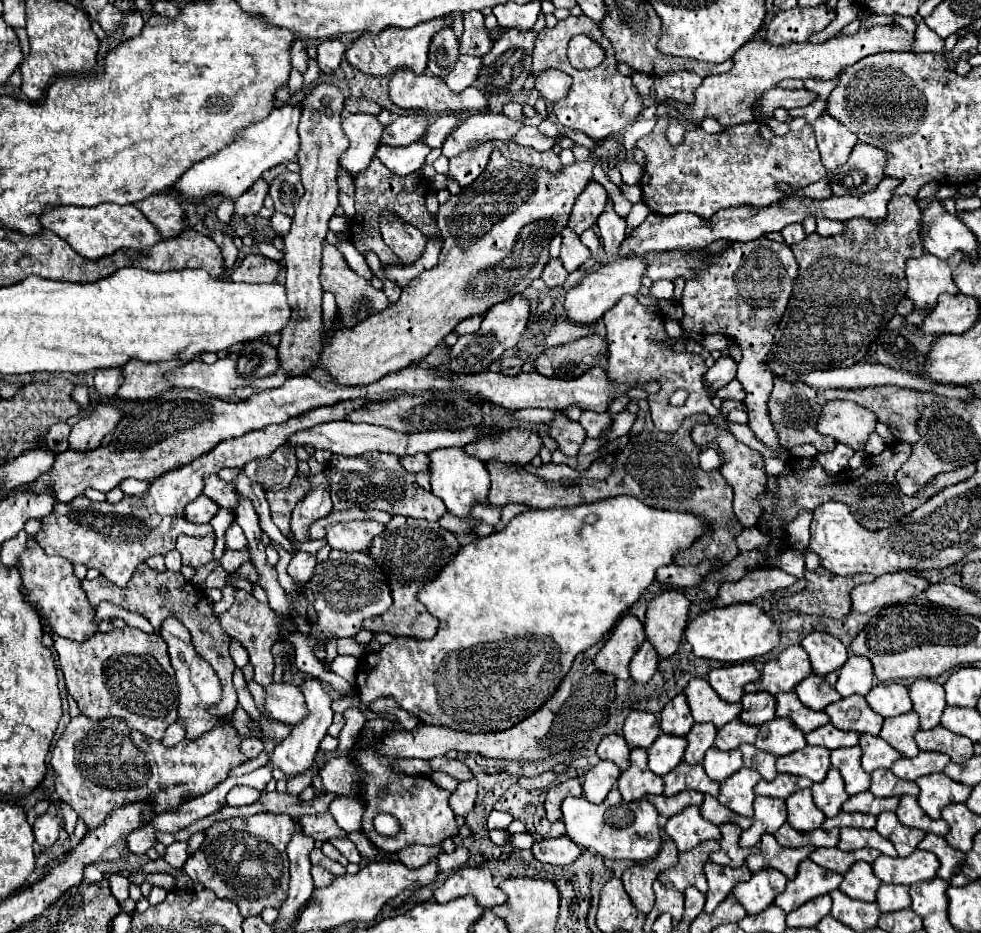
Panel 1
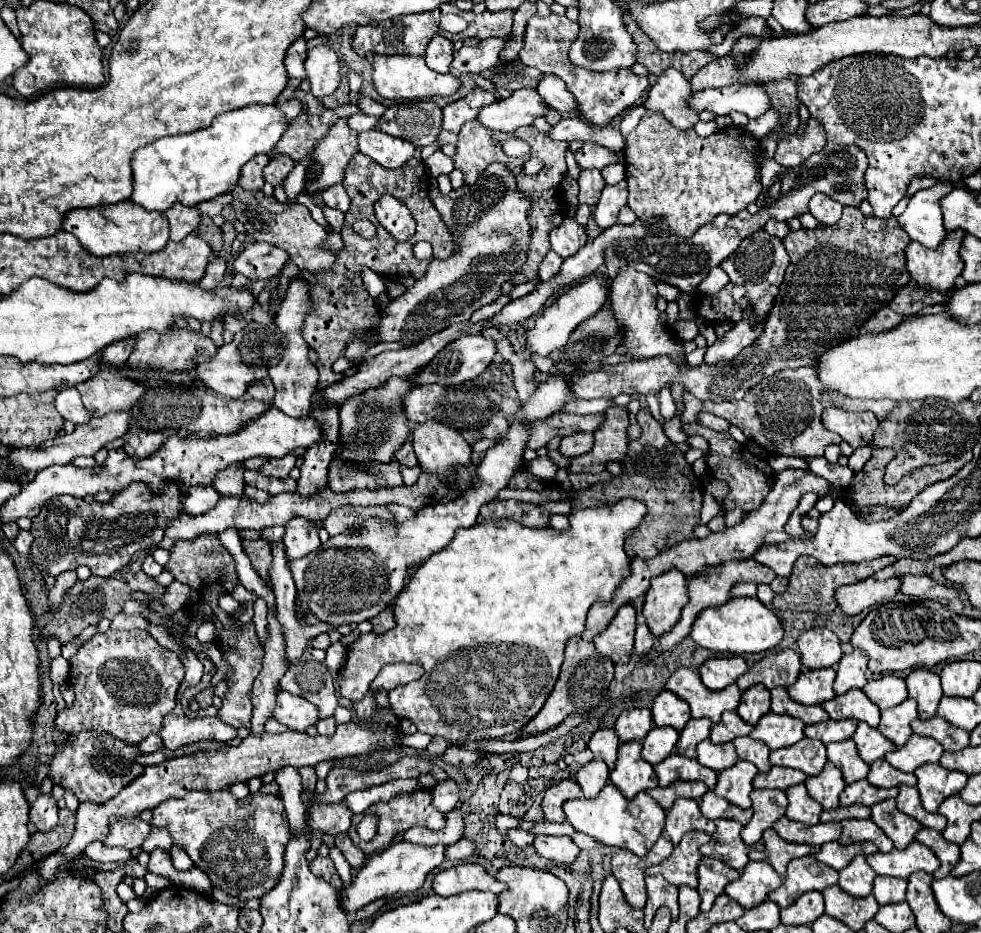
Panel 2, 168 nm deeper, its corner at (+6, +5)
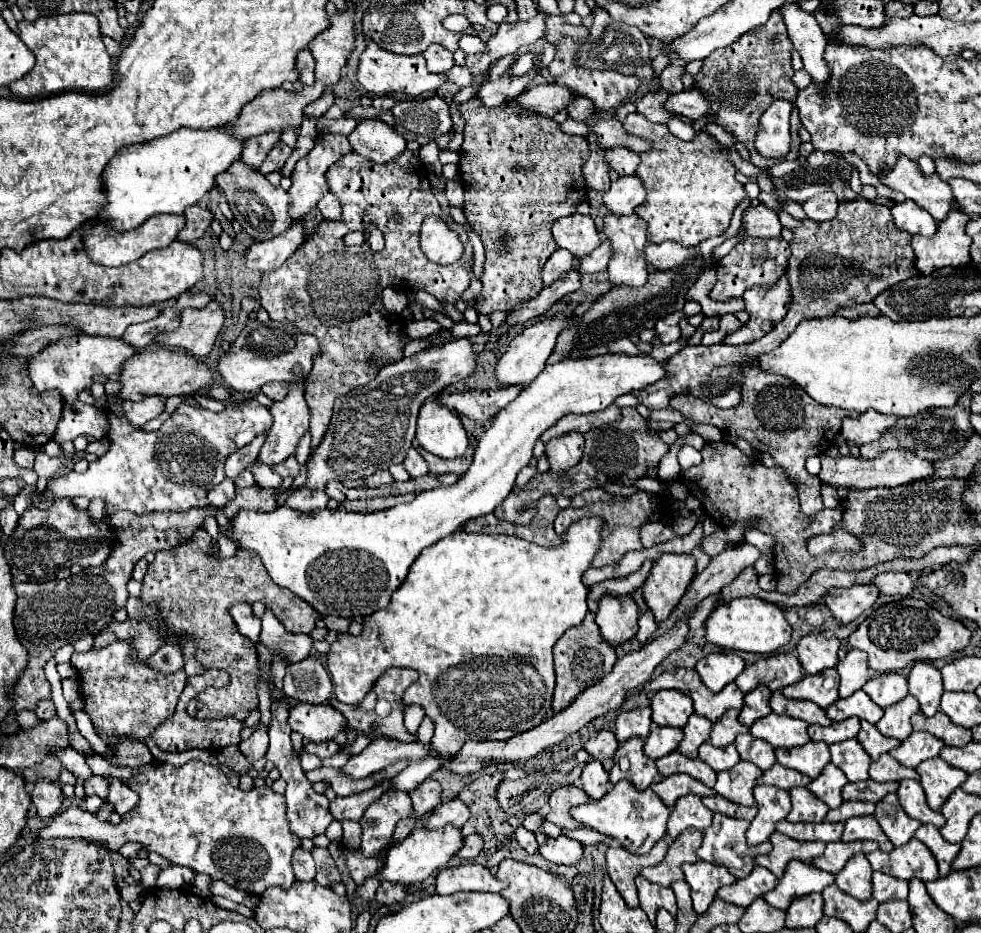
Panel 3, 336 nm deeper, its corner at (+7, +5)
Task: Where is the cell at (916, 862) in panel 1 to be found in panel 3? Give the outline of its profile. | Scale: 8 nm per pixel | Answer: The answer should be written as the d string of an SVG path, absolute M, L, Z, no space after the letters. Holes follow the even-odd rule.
M911 838L905 846L893 848L887 854L883 850L875 850L867 854L867 860L873 866L873 870L901 880L919 878L927 882L939 878L937 862L933 860L933 854L925 848L925 844L921 844L915 838Z

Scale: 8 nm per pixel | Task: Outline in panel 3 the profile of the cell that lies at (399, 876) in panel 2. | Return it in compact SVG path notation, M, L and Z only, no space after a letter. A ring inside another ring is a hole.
M417 826L407 838L403 838L399 844L389 846L387 854L385 854L385 866L383 866L383 878L389 882L397 882L397 884L405 884L405 886L413 886L413 884L421 884L425 882L437 868L443 868L451 856L457 854L457 850L463 844L463 836L461 830L453 828L453 826L443 826L435 832L423 830L421 826Z

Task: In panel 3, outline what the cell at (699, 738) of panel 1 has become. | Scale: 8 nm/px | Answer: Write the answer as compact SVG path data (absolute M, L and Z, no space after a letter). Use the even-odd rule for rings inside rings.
M691 714L687 726L683 728L683 740L679 742L679 752L685 754L687 758L695 758L697 756L697 748L709 740L709 734L711 734L711 722L703 716L697 716L697 714Z

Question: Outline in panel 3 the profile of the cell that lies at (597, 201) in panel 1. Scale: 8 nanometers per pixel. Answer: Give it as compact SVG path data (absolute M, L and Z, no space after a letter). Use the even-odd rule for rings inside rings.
M597 144L589 146L589 160L583 164L583 178L591 192L605 194L609 190L609 166L603 158L603 150Z

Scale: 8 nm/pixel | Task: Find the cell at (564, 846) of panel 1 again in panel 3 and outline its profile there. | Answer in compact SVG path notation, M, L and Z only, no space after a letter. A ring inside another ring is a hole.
M535 830L537 842L539 842L539 854L555 864L577 864L583 856L583 846L577 840L571 840L567 836L549 838L543 834L543 830Z

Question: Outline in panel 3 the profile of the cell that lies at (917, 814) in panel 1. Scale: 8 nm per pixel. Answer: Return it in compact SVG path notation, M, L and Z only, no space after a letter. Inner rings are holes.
M901 780L897 796L899 796L899 802L901 802L903 810L911 818L915 818L915 820L919 820L923 824L933 824L937 828L941 828L945 824L945 816L927 806L923 788L921 788L921 784L917 780Z

